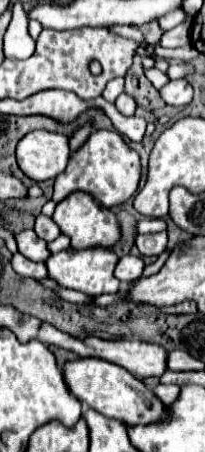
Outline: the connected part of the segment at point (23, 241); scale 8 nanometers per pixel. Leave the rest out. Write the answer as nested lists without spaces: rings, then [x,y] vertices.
[[[32,229],[20,231],[16,235],[16,243],[18,243],[18,251],[30,261],[46,261],[50,257],[46,241],[40,241],[40,237],[36,237]]]

